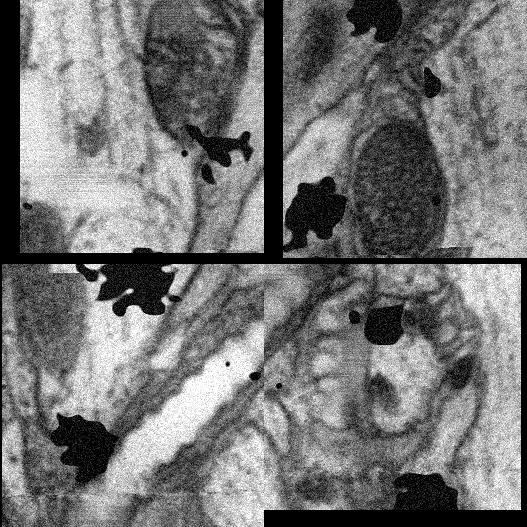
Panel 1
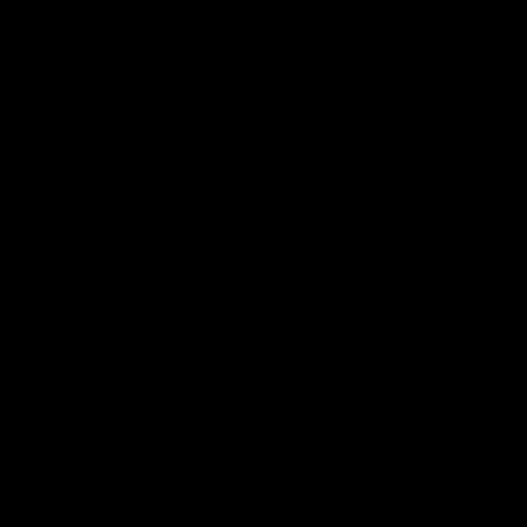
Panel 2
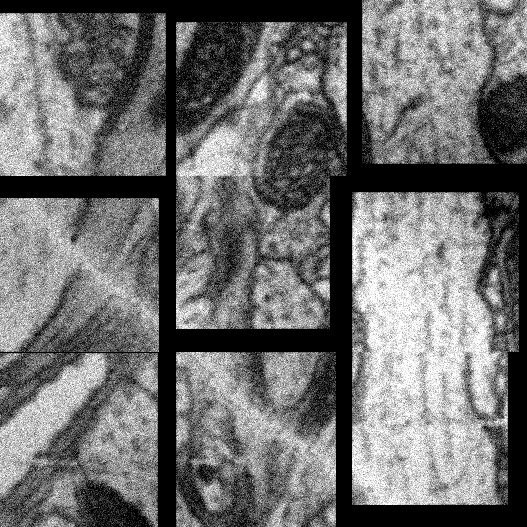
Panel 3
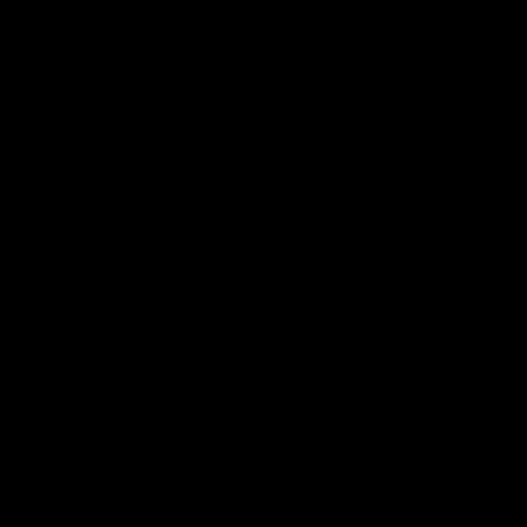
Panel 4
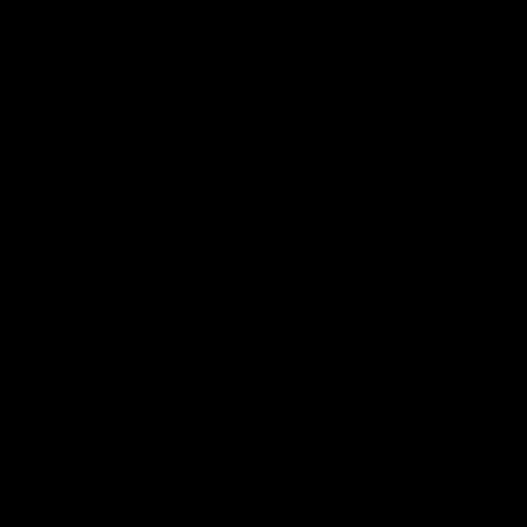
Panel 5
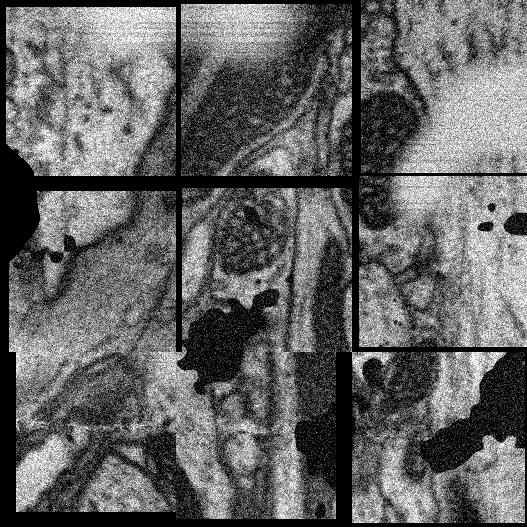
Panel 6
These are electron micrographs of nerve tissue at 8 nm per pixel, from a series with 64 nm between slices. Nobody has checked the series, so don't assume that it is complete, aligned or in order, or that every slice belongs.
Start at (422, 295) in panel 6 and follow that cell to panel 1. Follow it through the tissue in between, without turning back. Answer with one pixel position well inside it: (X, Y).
(452, 309)

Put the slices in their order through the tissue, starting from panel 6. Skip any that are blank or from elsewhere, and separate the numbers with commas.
6, 3, 1

